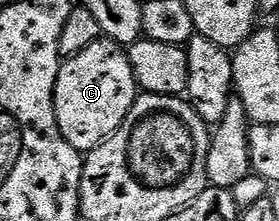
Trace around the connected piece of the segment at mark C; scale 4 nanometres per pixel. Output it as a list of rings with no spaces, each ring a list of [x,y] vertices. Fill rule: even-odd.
[[[100,37],[59,65],[55,112],[63,135],[81,153],[100,147],[125,121],[135,103],[137,82],[131,56],[114,39]]]

